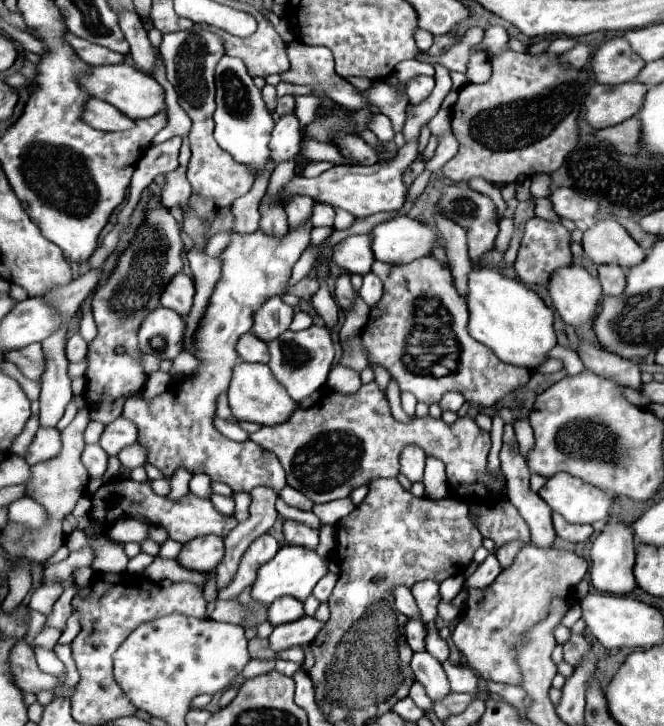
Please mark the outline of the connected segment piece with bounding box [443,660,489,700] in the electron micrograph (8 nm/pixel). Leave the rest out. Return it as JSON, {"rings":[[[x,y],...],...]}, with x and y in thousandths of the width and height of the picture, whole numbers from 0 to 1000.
{"rings":[[[676,909],[667,915],[673,931],[676,931],[676,942],[679,942],[679,953],[703,953],[703,956],[715,956],[724,964],[733,964],[736,956],[721,950],[721,934],[712,928],[709,920],[703,917],[691,917],[691,915],[679,915]]]}

